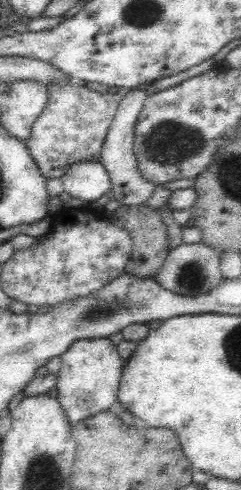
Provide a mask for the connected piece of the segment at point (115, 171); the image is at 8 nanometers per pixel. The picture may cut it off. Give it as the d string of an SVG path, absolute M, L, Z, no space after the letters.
M143 86L127 89L127 92L121 97L114 121L112 121L108 135L106 135L106 141L100 149L99 161L110 174L112 189L115 193L114 199L126 207L147 205L157 187L157 184L142 176L133 148L135 125L148 96L148 90Z

